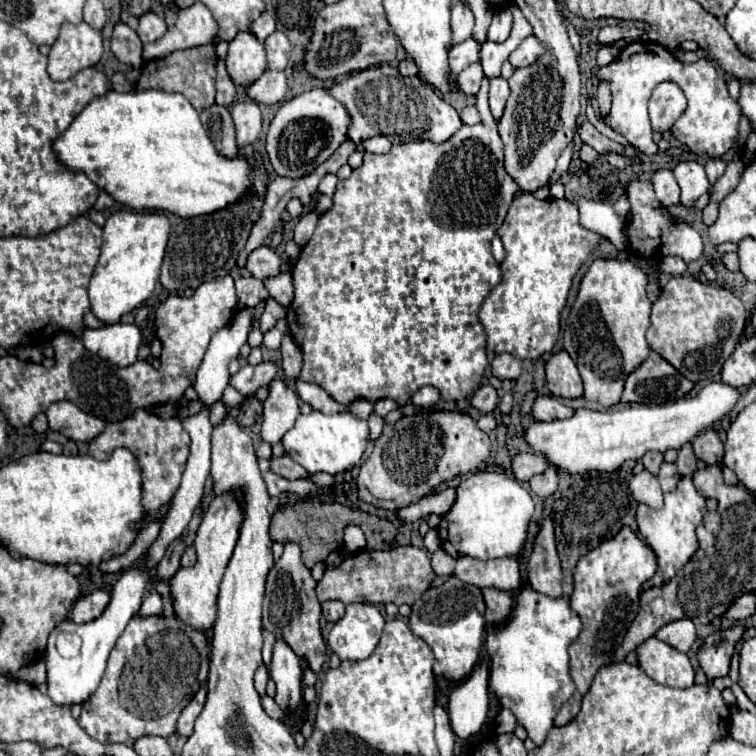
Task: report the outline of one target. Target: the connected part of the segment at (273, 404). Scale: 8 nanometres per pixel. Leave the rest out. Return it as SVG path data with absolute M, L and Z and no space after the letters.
M271 380L267 388L269 396L263 402L261 440L275 446L299 416L299 396L283 380Z

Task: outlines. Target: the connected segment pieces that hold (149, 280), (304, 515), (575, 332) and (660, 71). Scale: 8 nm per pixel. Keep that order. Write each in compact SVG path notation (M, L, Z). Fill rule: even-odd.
M113 212L103 226L101 258L89 284L91 312L105 324L119 322L127 312L139 308L155 290L159 280L165 246L169 240L171 224L165 214L159 212Z
M295 500L295 502L287 502L283 506L279 506L273 516L271 516L271 528L269 534L273 540L277 542L295 542L301 546L303 552L303 562L307 568L313 568L315 562L325 560L333 550L341 548L341 540L343 540L343 530L349 524L357 524L359 528L363 528L365 538L369 540L369 550L381 550L381 548L391 548L395 542L395 526L387 520L379 520L367 512L361 510L353 510L345 504L337 504L337 502L303 502L303 500Z
M597 258L591 262L589 270L585 272L575 304L569 312L565 330L563 330L563 348L569 352L569 356L575 360L579 374L585 384L585 398L587 400L597 400L603 406L613 406L619 402L621 392L623 392L623 382L645 356L649 356L649 346L645 340L645 332L649 328L649 312L651 312L651 302L647 300L645 294L647 286L647 274L637 268L629 260L617 260L617 258Z
M637 40L621 48L611 64L599 66L595 76L599 82L607 82L611 88L613 102L605 124L611 126L617 134L623 134L633 148L647 156L657 152L657 144L651 140L647 102L653 88L663 80L677 82L689 100L689 106L685 108L683 116L673 124L673 136L681 144L689 146L693 154L701 158L721 158L737 138L741 108L735 100L731 100L725 78L719 76L717 68L709 60L701 58L695 64L683 64L661 44L655 44L651 40Z

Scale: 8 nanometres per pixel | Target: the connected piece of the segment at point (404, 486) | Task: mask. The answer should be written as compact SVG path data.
M431 412L427 416L413 414L413 416L401 416L395 424L387 424L383 428L383 434L377 438L373 452L369 458L361 464L359 476L357 476L357 494L359 500L369 502L377 508L397 512L403 506L409 506L423 496L429 496L441 482L453 480L455 476L463 476L467 472L477 470L483 462L487 462L491 454L491 438L477 428L475 420L465 412Z

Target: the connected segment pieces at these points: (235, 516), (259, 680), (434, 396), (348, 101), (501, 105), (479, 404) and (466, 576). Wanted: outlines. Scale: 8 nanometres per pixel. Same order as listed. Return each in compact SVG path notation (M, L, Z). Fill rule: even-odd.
M235 494L217 496L209 504L209 510L205 512L205 516L199 524L197 536L193 542L193 546L197 550L197 562L189 568L179 568L169 582L169 592L173 598L173 610L175 610L177 620L181 620L205 634L213 628L213 624L217 620L219 584L221 584L223 572L229 564L229 556L233 554L233 548L237 544L241 516L243 516L243 508L241 508L241 502L237 500Z
M264 665L259 666L259 668L257 668L257 672L255 672L255 690L257 690L261 696L266 694L268 678L269 674L267 668Z
M425 386L425 388L417 390L417 392L413 394L413 398L411 398L411 402L413 402L415 406L421 406L421 408L425 408L425 406L435 406L437 400L439 400L439 392L437 392L433 386Z
M389 64L383 66L373 66L365 68L357 74L349 74L343 80L335 82L329 92L341 104L345 104L347 112L351 114L351 142L361 144L367 138L373 136L385 136L389 142L415 142L415 140L431 140L435 144L441 144L449 140L461 126L459 112L447 104L443 98L435 94L435 90L419 80L417 76L405 78L397 72L397 82L395 82L395 70ZM365 86L367 86L367 106L365 106Z
M491 78L491 90L489 90L489 106L493 112L493 118L499 120L503 116L505 110L505 102L509 98L509 84L507 80L499 78Z
M489 384L481 386L481 388L473 394L473 406L475 406L477 410L481 410L483 414L485 414L485 412L493 412L495 406L497 406L497 402L499 402L499 396L497 396L495 388L489 386Z
M459 556L455 576L467 584L479 588L495 588L511 592L519 588L521 576L515 558L497 558L497 560L477 560L471 556Z

